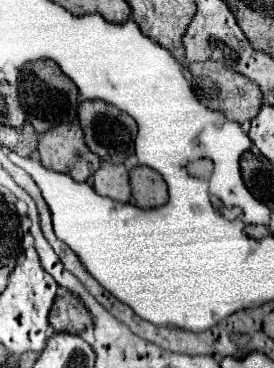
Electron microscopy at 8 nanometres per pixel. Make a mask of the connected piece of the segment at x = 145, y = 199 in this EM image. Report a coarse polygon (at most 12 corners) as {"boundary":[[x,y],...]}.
{"boundary":[[148,167],[130,171],[132,203],[142,209],[168,201],[164,179]]}

